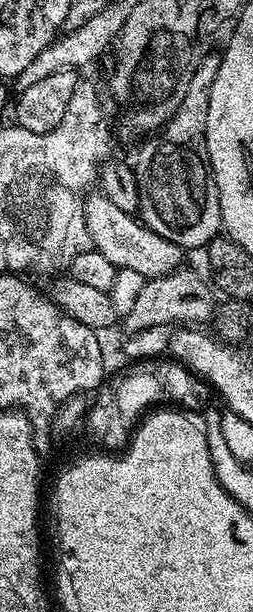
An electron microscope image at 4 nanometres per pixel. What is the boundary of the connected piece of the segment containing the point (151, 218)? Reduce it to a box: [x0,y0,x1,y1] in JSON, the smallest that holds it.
[134,51,222,251]

